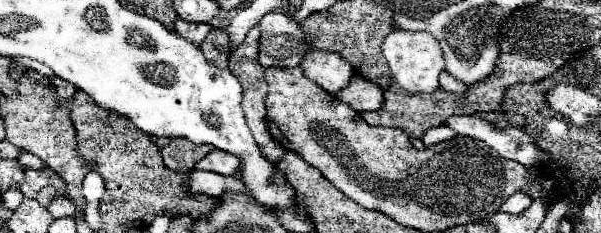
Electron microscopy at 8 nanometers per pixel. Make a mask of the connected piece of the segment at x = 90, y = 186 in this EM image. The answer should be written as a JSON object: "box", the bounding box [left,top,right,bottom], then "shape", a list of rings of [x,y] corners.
{"box":[82,171,105,212],"shape":[[[91,171],[86,175],[82,183],[83,196],[87,200],[87,212],[89,212],[89,204],[97,204],[99,210],[99,200],[104,194],[105,184],[103,179],[97,172]]]}

